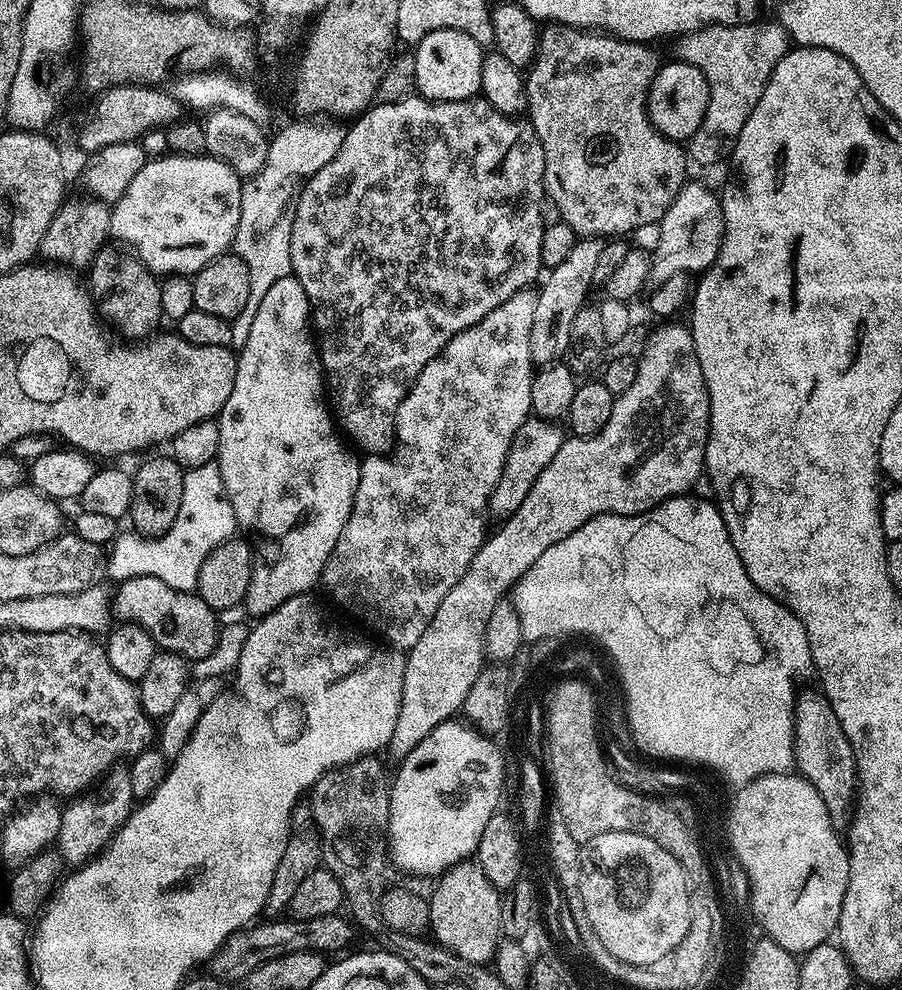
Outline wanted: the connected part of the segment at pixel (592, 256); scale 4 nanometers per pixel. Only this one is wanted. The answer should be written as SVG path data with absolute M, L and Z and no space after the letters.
M596 238L577 239L574 250L570 250L568 257L560 265L551 268L543 277L544 288L541 287L538 291L538 307L534 313L534 327L530 329L530 354L533 365L555 364L567 353L570 342L570 322L574 322L574 314L578 314L580 307L589 299L588 287L593 287L594 284L592 275L601 245L601 241Z

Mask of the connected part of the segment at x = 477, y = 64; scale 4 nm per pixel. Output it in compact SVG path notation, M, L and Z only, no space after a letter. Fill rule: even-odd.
M434 30L414 48L416 90L426 100L470 100L480 92L485 49L462 30Z

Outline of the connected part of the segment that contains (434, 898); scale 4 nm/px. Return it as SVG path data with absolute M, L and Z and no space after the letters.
M475 862L455 864L435 884L432 896L427 897L430 910L428 927L435 942L467 962L491 965L496 947L502 943L501 889L492 885Z

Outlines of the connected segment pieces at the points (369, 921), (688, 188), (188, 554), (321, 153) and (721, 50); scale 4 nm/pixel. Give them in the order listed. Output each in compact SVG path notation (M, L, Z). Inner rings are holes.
M375 755L362 756L335 770L324 772L310 790L312 818L318 829L323 867L328 868L330 874L334 874L334 878L338 878L344 891L346 908L352 911L351 919L357 925L360 923L364 927L363 931L368 934L372 931L379 931L380 924L384 921L380 899L386 887L384 871L390 868L390 853L386 835L390 814L390 798L388 797L390 776L389 773L384 773L383 766L376 759Z
M685 183L682 190L678 190L678 198L674 198L674 202L670 202L670 210L666 210L666 214L660 220L656 236L656 249L651 249L650 255L652 265L648 274L649 285L655 286L666 282L666 278L670 278L670 274L700 274L708 269L716 260L717 252L720 249L721 238L724 235L724 216L721 214L721 206L717 193L712 193L704 184Z
M213 462L206 466L189 468L184 474L184 485L182 486L182 506L178 506L178 518L174 518L174 526L164 536L149 538L141 536L135 531L128 530L128 533L117 535L111 545L108 557L107 575L113 576L116 582L129 580L132 576L149 576L150 578L162 578L166 586L174 586L179 592L193 591L198 582L198 570L202 562L213 552L219 544L226 543L237 535L238 525L236 515L228 501L228 495L222 482L219 463Z
M304 118L300 120L298 124L286 125L276 137L273 135L269 139L265 165L256 176L247 177L240 189L242 202L234 252L242 258L242 262L246 262L250 270L250 298L246 298L246 310L230 321L231 347L236 350L246 342L246 334L250 334L250 325L254 323L254 314L258 314L258 305L270 291L270 286L274 286L278 278L292 275L290 234L300 189L311 176L322 170L322 166L326 166L326 162L334 158L334 154L338 154L338 150L342 150L345 129L336 125L339 123L311 122Z
M708 24L693 32L683 33L675 41L676 52L683 63L694 66L706 78L708 87L708 105L706 114L702 118L702 126L694 130L692 139L687 141L686 151L693 165L701 164L708 168L711 164L720 164L731 157L732 151L736 149L738 134L742 134L742 126L746 126L746 118L750 118L750 110L758 106L758 98L762 98L762 90L766 90L770 74L774 66L778 66L780 59L785 56L790 47L790 37L783 24Z

